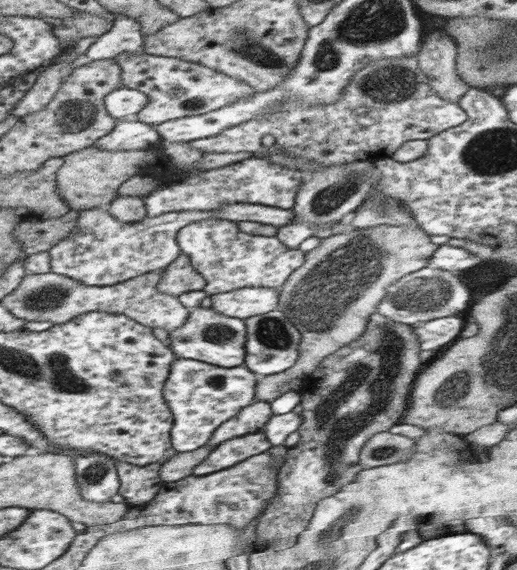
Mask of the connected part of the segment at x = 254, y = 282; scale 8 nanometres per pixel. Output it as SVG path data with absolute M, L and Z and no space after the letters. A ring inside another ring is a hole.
M205 220L189 224L178 234L178 250L191 257L194 268L206 277L207 285L203 291L210 297L252 286L268 286L281 288L287 280L302 267L305 253L298 249L290 249L276 237L263 237L246 234L240 231L236 222L227 220Z

